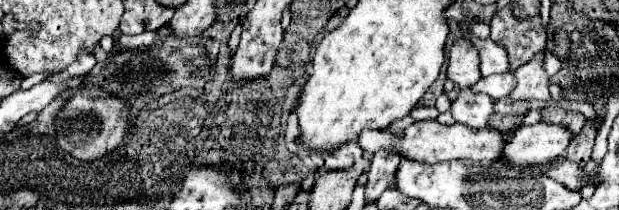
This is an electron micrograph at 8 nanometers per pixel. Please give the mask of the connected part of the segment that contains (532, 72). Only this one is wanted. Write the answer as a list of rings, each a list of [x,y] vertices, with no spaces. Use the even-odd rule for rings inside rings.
[[[538,52],[530,62],[520,66],[516,76],[516,88],[510,92],[512,100],[540,100],[550,102],[550,90],[548,90],[548,76],[542,68],[544,52]]]

